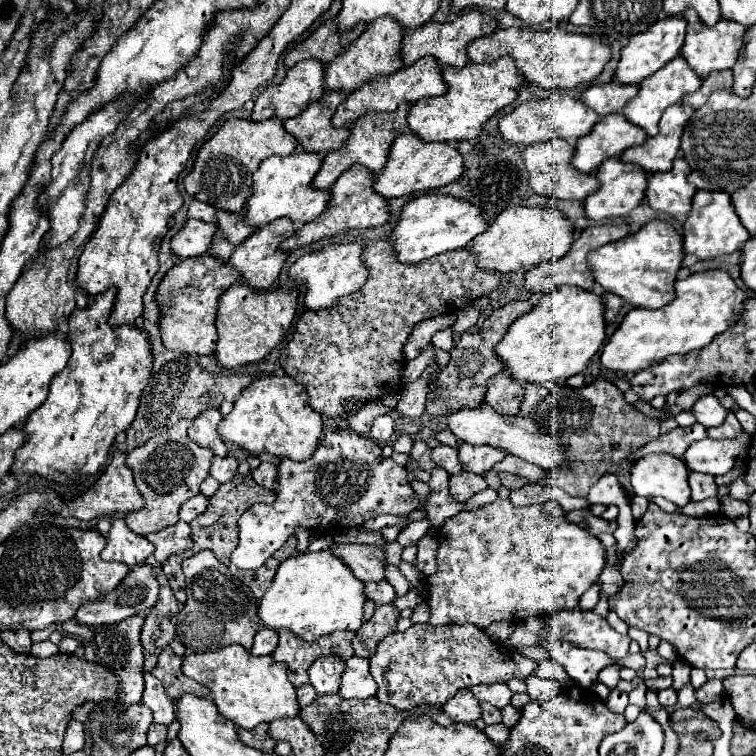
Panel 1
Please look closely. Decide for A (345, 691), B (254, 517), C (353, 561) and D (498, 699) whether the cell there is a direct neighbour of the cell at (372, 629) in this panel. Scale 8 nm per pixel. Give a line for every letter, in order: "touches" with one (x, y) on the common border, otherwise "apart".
A: touches (361, 657)
B: apart
C: apart
D: apart

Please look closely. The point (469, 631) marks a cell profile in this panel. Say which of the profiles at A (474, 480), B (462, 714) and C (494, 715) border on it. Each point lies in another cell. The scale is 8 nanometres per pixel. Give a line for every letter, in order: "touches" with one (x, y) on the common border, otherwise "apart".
A: apart
B: touches (456, 694)
C: apart

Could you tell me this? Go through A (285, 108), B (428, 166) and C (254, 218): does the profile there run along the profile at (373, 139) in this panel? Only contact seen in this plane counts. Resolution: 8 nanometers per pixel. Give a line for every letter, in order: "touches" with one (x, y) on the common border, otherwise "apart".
A: apart
B: touches (388, 150)
C: touches (315, 175)

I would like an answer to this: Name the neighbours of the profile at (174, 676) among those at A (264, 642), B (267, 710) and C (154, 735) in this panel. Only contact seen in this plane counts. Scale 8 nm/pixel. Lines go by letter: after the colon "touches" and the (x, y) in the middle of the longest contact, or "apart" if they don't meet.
A: apart
B: touches (193, 679)
C: apart

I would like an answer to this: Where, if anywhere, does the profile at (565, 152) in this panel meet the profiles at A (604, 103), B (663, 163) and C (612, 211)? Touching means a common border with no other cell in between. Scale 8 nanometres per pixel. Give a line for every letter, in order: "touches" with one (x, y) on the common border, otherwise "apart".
A: apart
B: apart
C: touches (597, 189)

